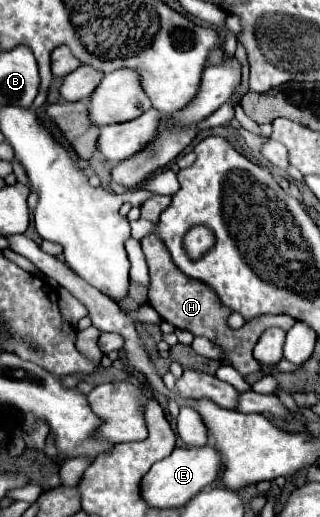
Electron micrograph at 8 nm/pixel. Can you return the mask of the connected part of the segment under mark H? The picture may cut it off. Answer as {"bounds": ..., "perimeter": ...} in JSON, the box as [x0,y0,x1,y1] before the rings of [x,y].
{"bounds":[142,235,296,375],"perimeter":[[[148,235],[142,241],[142,251],[146,255],[148,261],[148,269],[150,269],[150,291],[148,291],[148,303],[160,313],[160,317],[168,323],[172,323],[178,329],[188,329],[194,335],[206,337],[212,343],[220,345],[226,349],[226,361],[236,367],[242,375],[254,373],[260,369],[260,363],[254,359],[252,349],[258,341],[258,337],[268,329],[268,327],[282,327],[284,331],[292,329],[292,325],[296,323],[290,315],[276,315],[272,319],[268,317],[256,317],[256,325],[246,325],[242,329],[230,329],[228,327],[228,317],[230,317],[230,309],[224,307],[218,299],[218,295],[214,293],[214,289],[210,289],[206,283],[198,281],[198,279],[188,279],[172,261],[170,251],[166,249],[166,245],[156,237],[156,235]]]}

